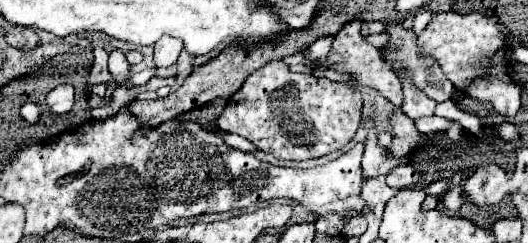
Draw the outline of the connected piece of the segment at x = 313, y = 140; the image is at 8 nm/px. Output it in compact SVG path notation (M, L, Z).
M271 60L255 70L241 90L227 100L217 126L247 138L257 150L269 152L279 160L301 162L327 156L349 144L361 124L361 104L361 94L345 84L311 74L295 74L281 60Z

